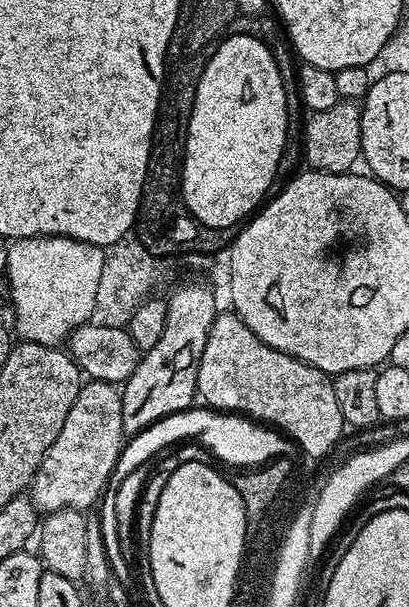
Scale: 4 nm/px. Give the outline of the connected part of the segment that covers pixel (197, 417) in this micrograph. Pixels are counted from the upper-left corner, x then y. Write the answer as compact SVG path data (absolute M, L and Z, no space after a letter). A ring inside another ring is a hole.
M191 407L183 413L173 413L167 417L160 417L147 429L133 434L123 444L122 454L116 459L116 467L110 476L109 488L116 490L136 467L147 464L149 457L154 457L165 445L174 445L185 437L195 437L199 442L210 441L222 457L230 457L230 461L262 461L262 457L269 459L270 453L287 455L292 449L291 442L281 437L277 432L264 431L257 427L254 421L245 415L235 415L230 411L215 411L209 407Z

